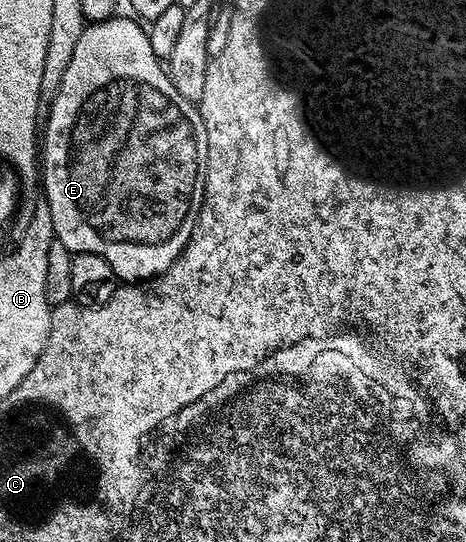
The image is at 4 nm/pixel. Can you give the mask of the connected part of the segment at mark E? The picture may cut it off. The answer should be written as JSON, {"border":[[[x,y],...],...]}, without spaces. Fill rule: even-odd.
{"border":[[[112,17],[102,19],[100,23],[91,23],[83,30],[81,41],[77,41],[77,49],[73,49],[73,57],[65,68],[65,75],[61,77],[55,99],[49,104],[48,111],[51,112],[47,115],[47,128],[41,131],[41,191],[43,195],[47,194],[44,195],[45,202],[49,205],[55,239],[76,255],[97,253],[97,257],[105,257],[105,261],[113,265],[116,280],[128,284],[154,280],[170,269],[173,261],[185,249],[203,204],[207,172],[207,138],[199,108],[192,100],[181,97],[177,89],[173,89],[173,81],[167,76],[164,64],[153,53],[147,31],[138,25],[135,19]]]}

